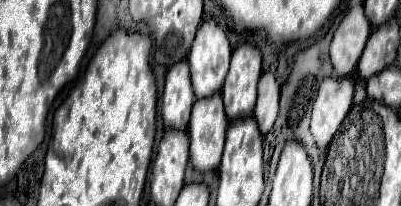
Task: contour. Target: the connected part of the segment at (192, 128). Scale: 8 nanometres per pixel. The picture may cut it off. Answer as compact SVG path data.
M220 93L198 99L192 107L188 125L190 137L190 163L198 171L218 169L224 149L228 117L222 107Z

